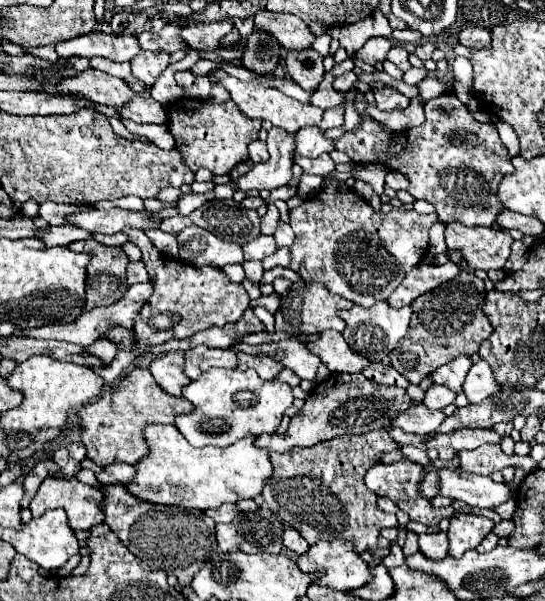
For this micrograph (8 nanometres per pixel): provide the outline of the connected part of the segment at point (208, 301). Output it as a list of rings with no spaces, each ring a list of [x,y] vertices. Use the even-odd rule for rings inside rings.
[[[125,230],[125,234],[143,252],[143,260],[145,260],[151,280],[155,284],[155,292],[149,298],[149,302],[143,306],[143,310],[139,312],[139,318],[135,320],[135,328],[133,328],[135,342],[133,342],[132,349],[118,351],[109,368],[92,368],[102,378],[109,378],[111,376],[109,372],[113,372],[113,378],[109,378],[107,382],[113,382],[122,376],[137,356],[141,356],[147,348],[163,344],[173,338],[179,338],[179,340],[189,338],[195,332],[211,328],[211,326],[223,328],[231,322],[237,322],[241,318],[241,314],[245,312],[245,308],[249,306],[249,296],[247,296],[245,288],[241,284],[233,284],[225,276],[223,270],[203,266],[201,270],[193,270],[193,274],[189,270],[189,278],[187,278],[184,265],[174,260],[174,266],[166,266],[167,258],[163,258],[163,254],[155,248],[155,244],[147,238],[147,234],[143,230]],[[171,316],[173,316],[173,326],[169,326]]]

